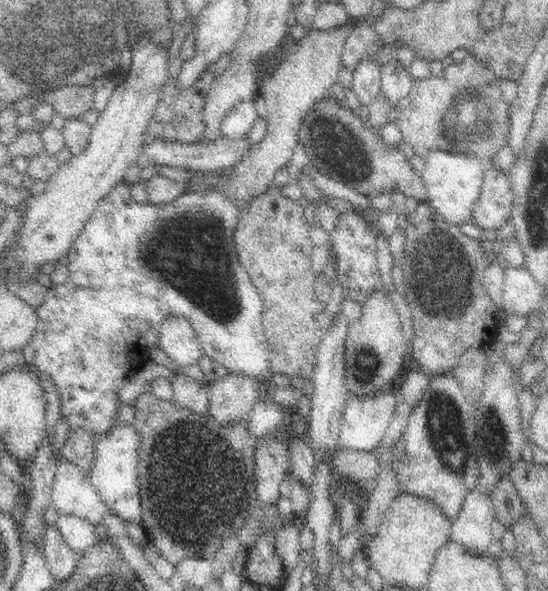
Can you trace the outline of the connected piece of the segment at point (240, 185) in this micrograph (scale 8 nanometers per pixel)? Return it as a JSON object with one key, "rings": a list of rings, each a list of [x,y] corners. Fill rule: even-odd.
{"rings":[[[348,21],[329,30],[310,29],[299,44],[290,46],[272,76],[260,79],[256,85],[256,97],[263,99],[268,109],[262,141],[253,145],[235,161],[235,164],[221,172],[191,170],[186,192],[204,195],[208,191],[217,191],[231,201],[232,205],[244,203],[264,193],[274,174],[291,164],[294,146],[299,143],[297,133],[304,114],[316,102],[324,99],[330,87],[339,81],[343,67],[341,55],[346,39],[352,33],[353,26],[359,24],[356,21]]]}

